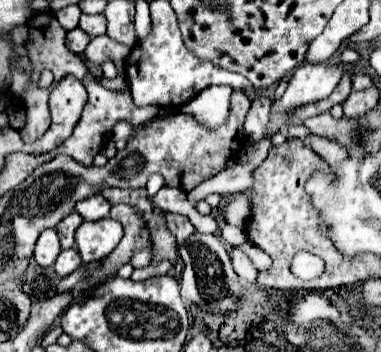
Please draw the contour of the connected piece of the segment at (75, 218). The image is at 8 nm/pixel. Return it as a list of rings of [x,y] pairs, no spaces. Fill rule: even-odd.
[[[72,212],[64,220],[60,220],[56,230],[58,230],[58,236],[60,236],[62,248],[74,248],[74,232],[80,224],[82,224],[82,216],[78,212]]]

